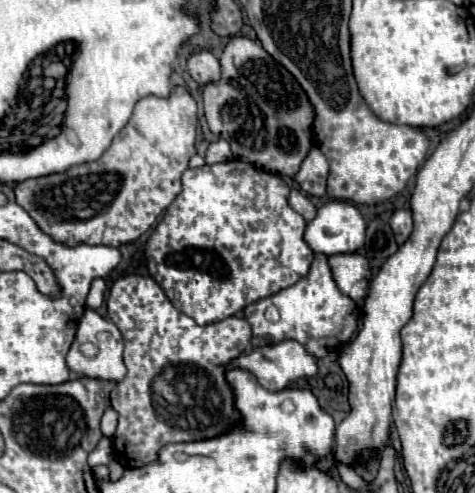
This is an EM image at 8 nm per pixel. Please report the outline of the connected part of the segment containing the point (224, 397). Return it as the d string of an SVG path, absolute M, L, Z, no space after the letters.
M140 273L122 275L112 283L106 309L108 319L122 333L124 363L128 367L126 377L118 381L114 391L110 393L110 403L120 413L118 429L112 437L112 449L114 459L122 467L142 467L154 461L158 457L158 449L166 443L216 437L238 423L240 413L234 409L234 395L230 385L226 383L224 373L228 363L242 353L242 345L244 349L250 345L252 327L246 319L232 315L218 323L200 327L192 317L186 317L170 303L170 299L162 293L160 285L152 277Z

